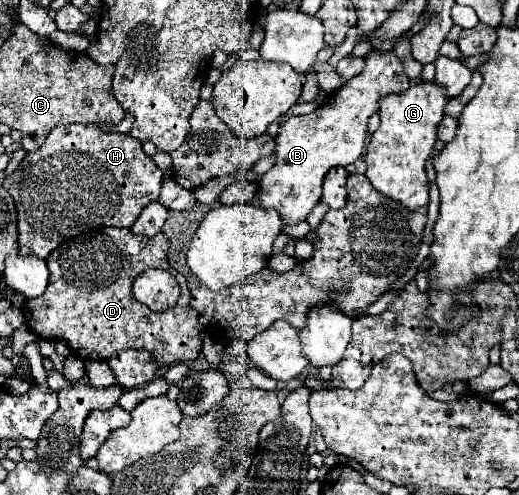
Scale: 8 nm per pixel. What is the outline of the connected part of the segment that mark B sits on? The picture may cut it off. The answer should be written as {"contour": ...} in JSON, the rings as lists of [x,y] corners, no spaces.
{"contour":[[[372,50],[364,60],[366,60],[364,72],[350,78],[336,92],[336,96],[326,98],[312,114],[288,118],[288,122],[282,124],[280,130],[278,130],[278,136],[276,136],[276,164],[258,182],[258,194],[260,194],[260,206],[278,210],[284,224],[298,224],[298,222],[306,220],[308,212],[320,202],[322,180],[332,166],[348,166],[348,164],[354,164],[362,156],[366,134],[368,134],[368,118],[374,112],[378,112],[378,100],[386,94],[404,92],[410,86],[410,80],[406,78],[406,74],[402,70],[402,64],[400,64],[398,56],[394,54],[394,50],[390,50],[390,52]]]}

